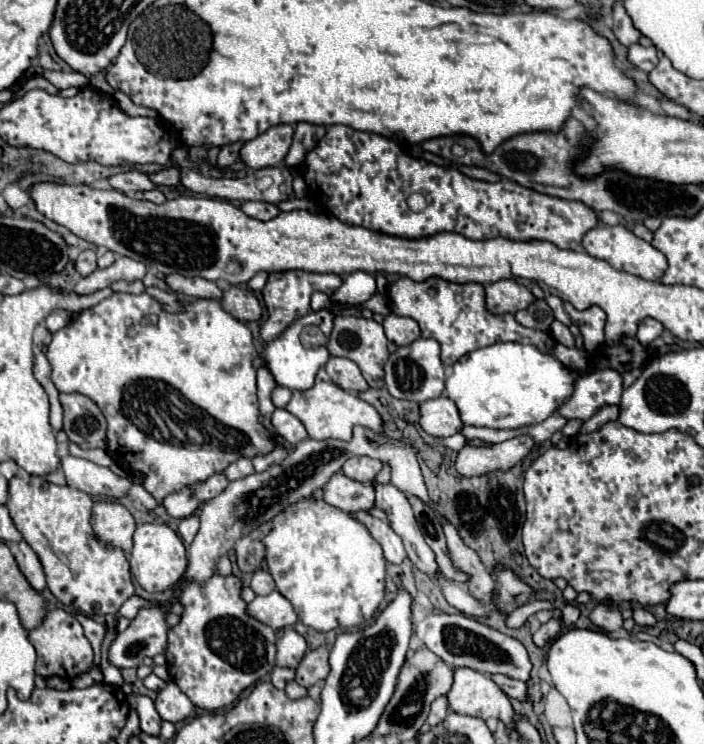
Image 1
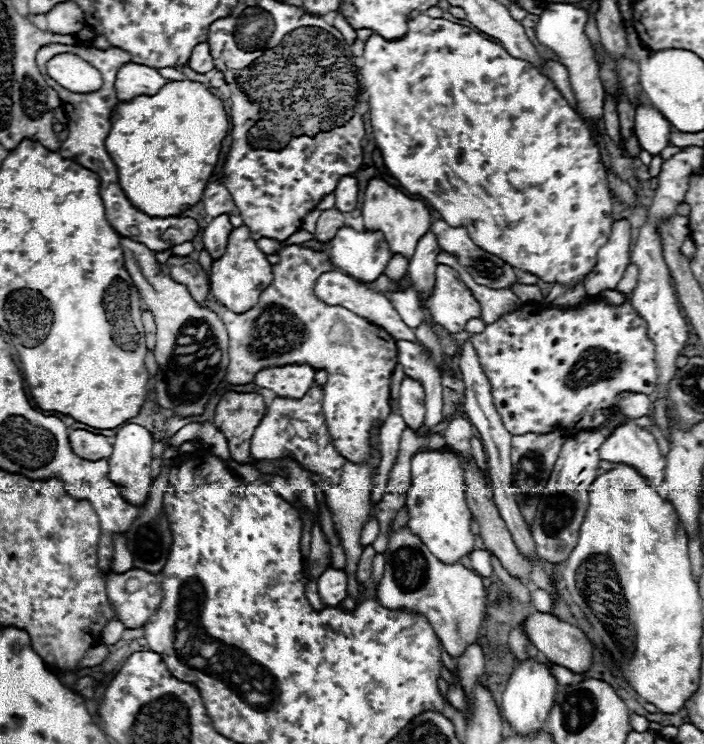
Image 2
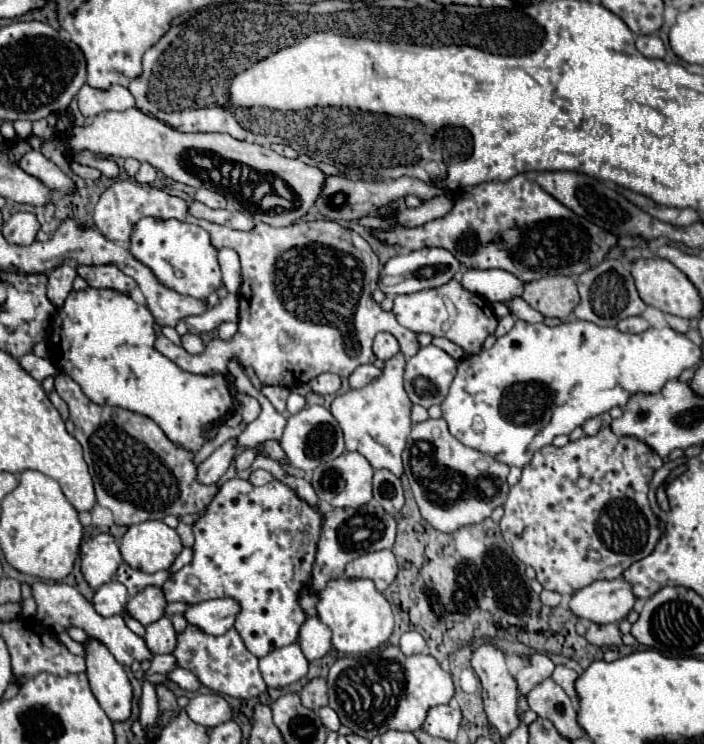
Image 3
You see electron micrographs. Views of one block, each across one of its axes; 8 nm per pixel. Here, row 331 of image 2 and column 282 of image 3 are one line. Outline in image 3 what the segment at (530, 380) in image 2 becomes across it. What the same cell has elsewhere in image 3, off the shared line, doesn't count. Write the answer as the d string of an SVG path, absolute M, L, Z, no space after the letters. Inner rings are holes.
M232 478L224 482L208 506L204 518L194 522L194 558L182 570L172 574L162 590L168 602L184 600L184 602L204 602L210 598L234 598L240 602L240 612L234 628L242 636L246 648L262 658L274 648L288 646L298 640L298 630L306 618L304 610L298 604L300 588L310 580L310 570L316 556L316 544L320 538L320 522L322 514L318 508L308 506L304 500L296 496L296 492L284 486L278 480L272 480L264 486L252 486L248 480ZM188 576L198 578L198 586L186 586Z

